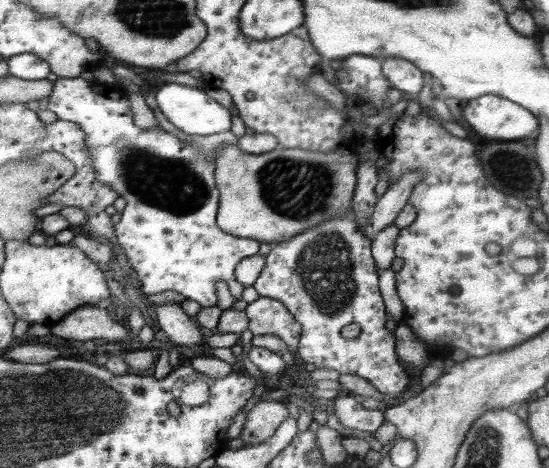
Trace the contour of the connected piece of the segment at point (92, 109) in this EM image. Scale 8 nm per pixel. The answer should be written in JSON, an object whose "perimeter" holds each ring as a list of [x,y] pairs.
{"perimeter":[[[80,76],[68,78],[68,81],[57,79],[49,97],[48,111],[55,113],[58,120],[80,125],[87,133],[87,151],[90,151],[98,179],[126,200],[120,222],[115,225],[115,238],[111,244],[121,260],[140,276],[141,291],[147,296],[158,295],[162,291],[176,291],[185,299],[200,303],[202,308],[214,307],[218,305],[216,285],[224,281],[230,293],[240,300],[245,287],[234,277],[234,269],[242,259],[258,253],[260,241],[232,236],[218,226],[216,157],[220,156],[223,147],[218,146],[206,155],[206,152],[180,141],[160,126],[154,129],[136,127],[130,100],[126,99],[124,91],[118,89],[116,84],[96,85],[96,81],[84,81]]]}

